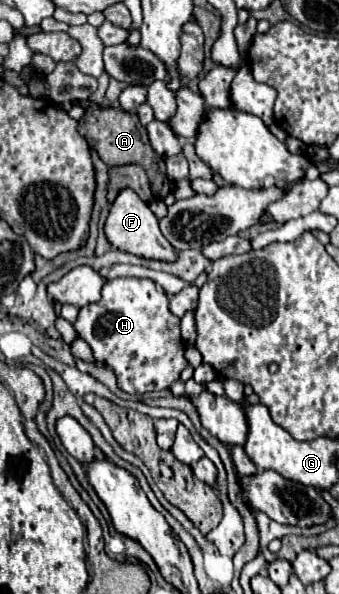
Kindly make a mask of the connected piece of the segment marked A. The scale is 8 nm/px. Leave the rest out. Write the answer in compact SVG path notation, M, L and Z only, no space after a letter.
M82 102L82 106L86 106L88 112L86 112L84 120L80 120L80 132L88 140L88 144L92 148L96 148L96 152L100 154L100 158L108 166L140 164L148 172L148 178L152 180L154 196L158 200L164 200L174 190L174 182L166 174L164 160L152 150L150 140L148 140L148 132L140 124L138 116L136 114L128 114L128 112L122 112L122 110L116 110L116 108L100 108L100 106L90 104L90 102Z

